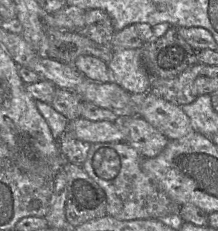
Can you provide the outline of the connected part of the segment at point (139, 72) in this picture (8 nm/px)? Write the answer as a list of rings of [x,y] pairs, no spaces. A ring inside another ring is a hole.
[[[123,49],[113,51],[108,63],[112,82],[131,94],[146,94],[150,89],[150,78],[146,72],[140,49]]]

